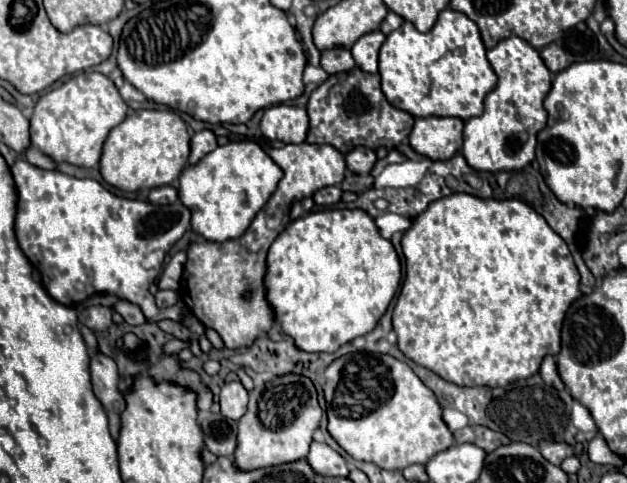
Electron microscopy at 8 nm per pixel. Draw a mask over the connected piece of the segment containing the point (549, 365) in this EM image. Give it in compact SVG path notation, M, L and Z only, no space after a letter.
M551 355L543 357L543 363L541 363L541 369L539 369L539 375L541 375L541 379L543 379L543 381L545 381L547 385L555 387L557 391L565 389L563 381L561 381L561 377L559 377L559 373L557 373L557 365L555 365L555 357L551 357Z

